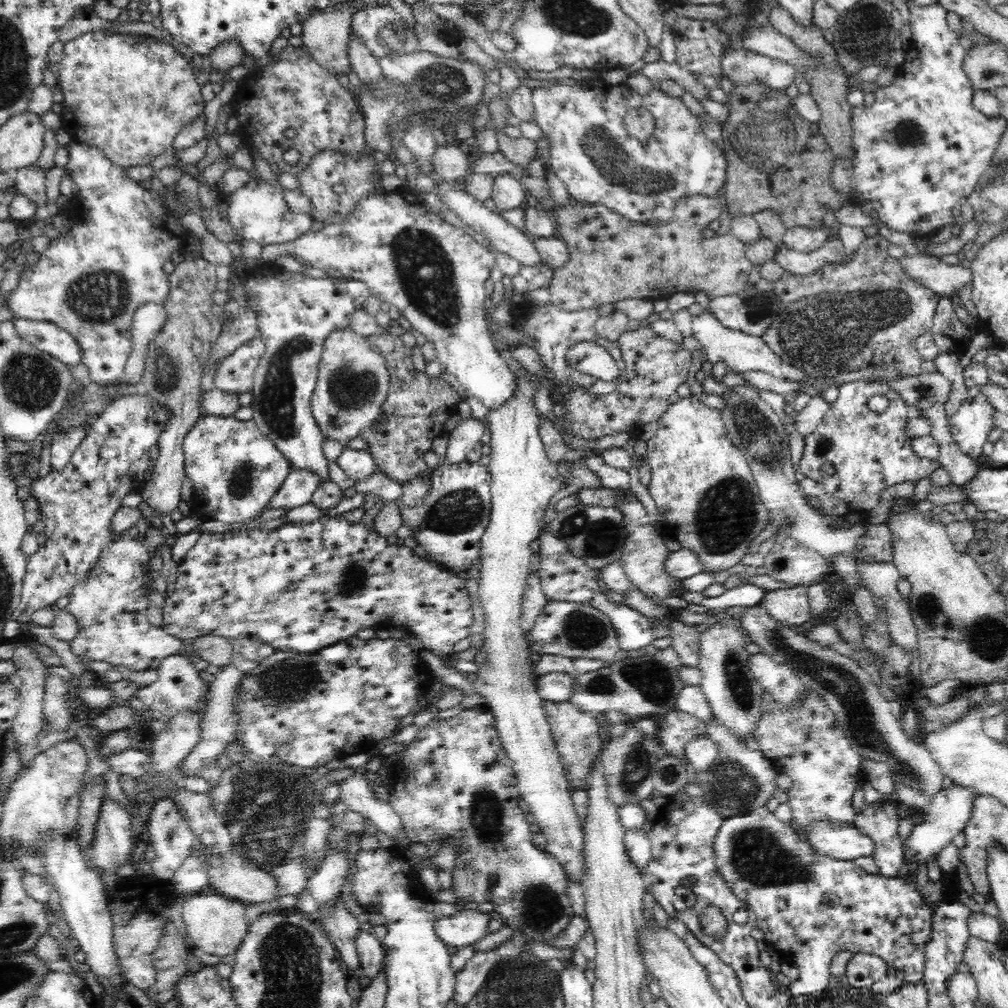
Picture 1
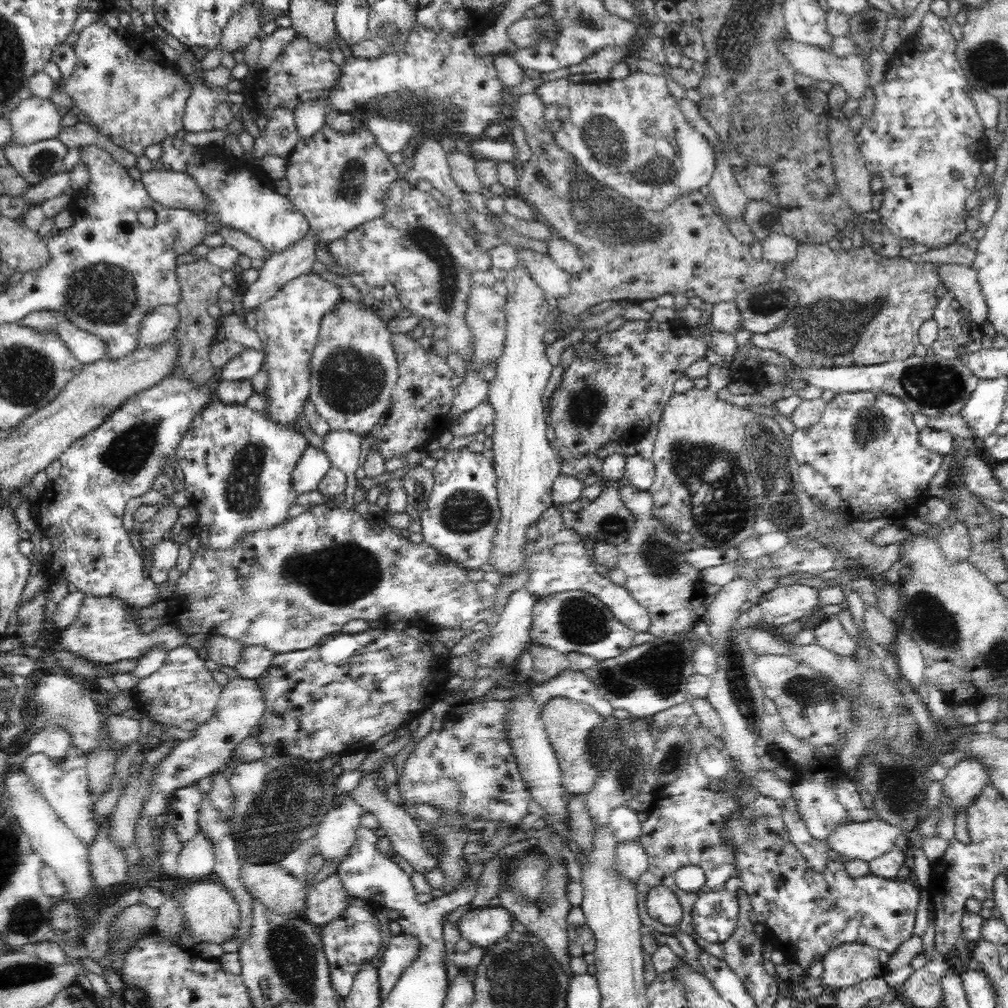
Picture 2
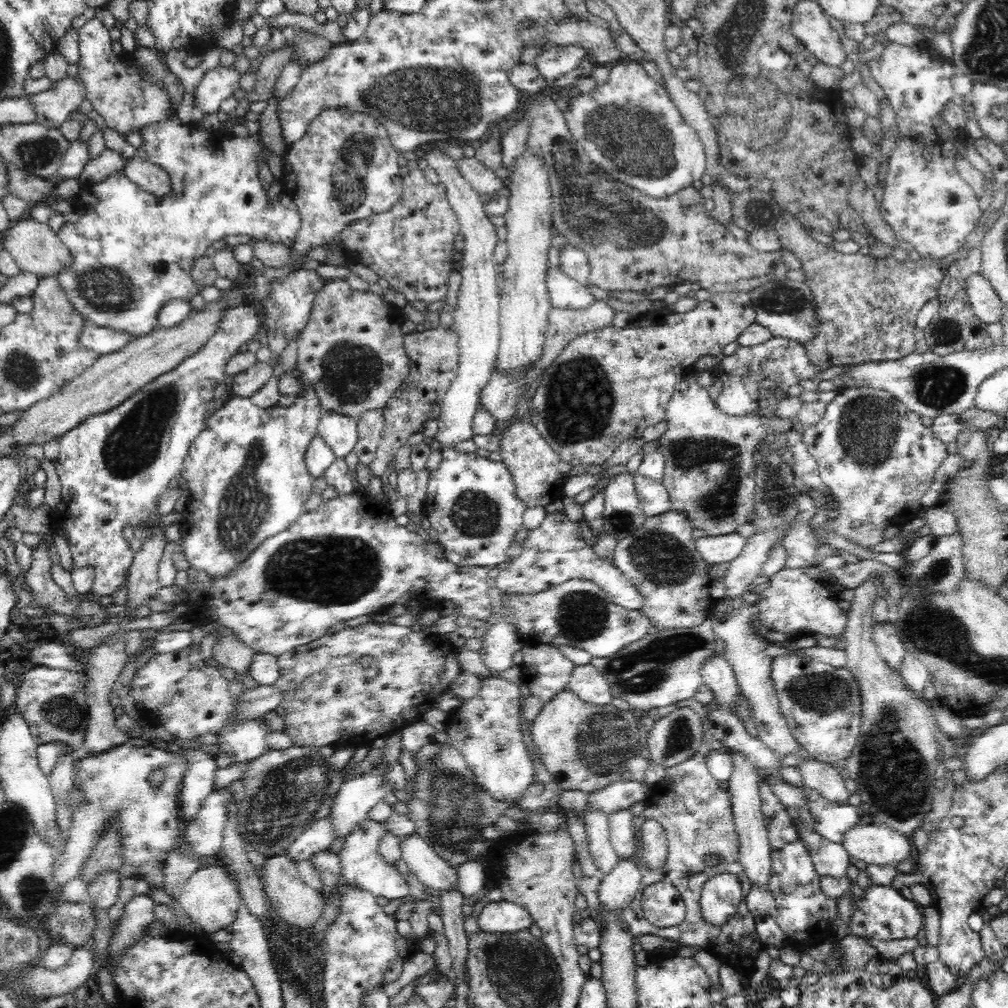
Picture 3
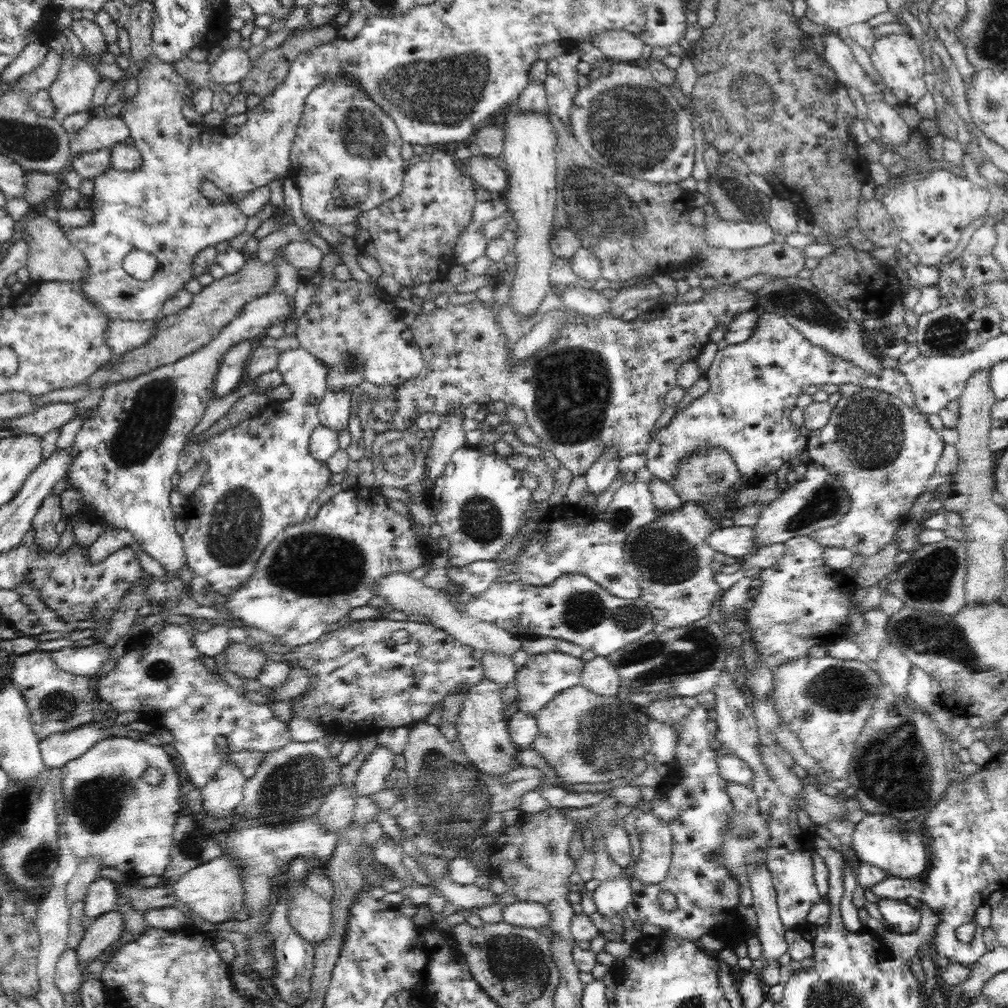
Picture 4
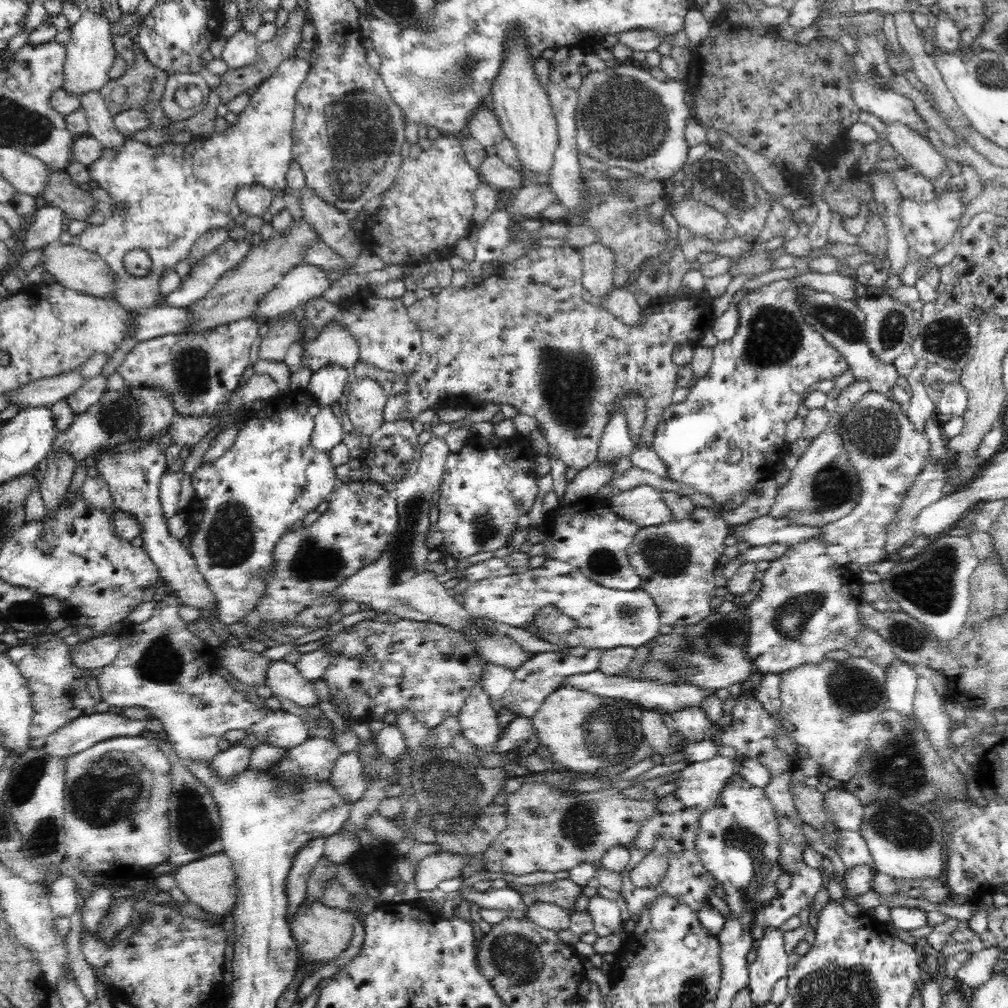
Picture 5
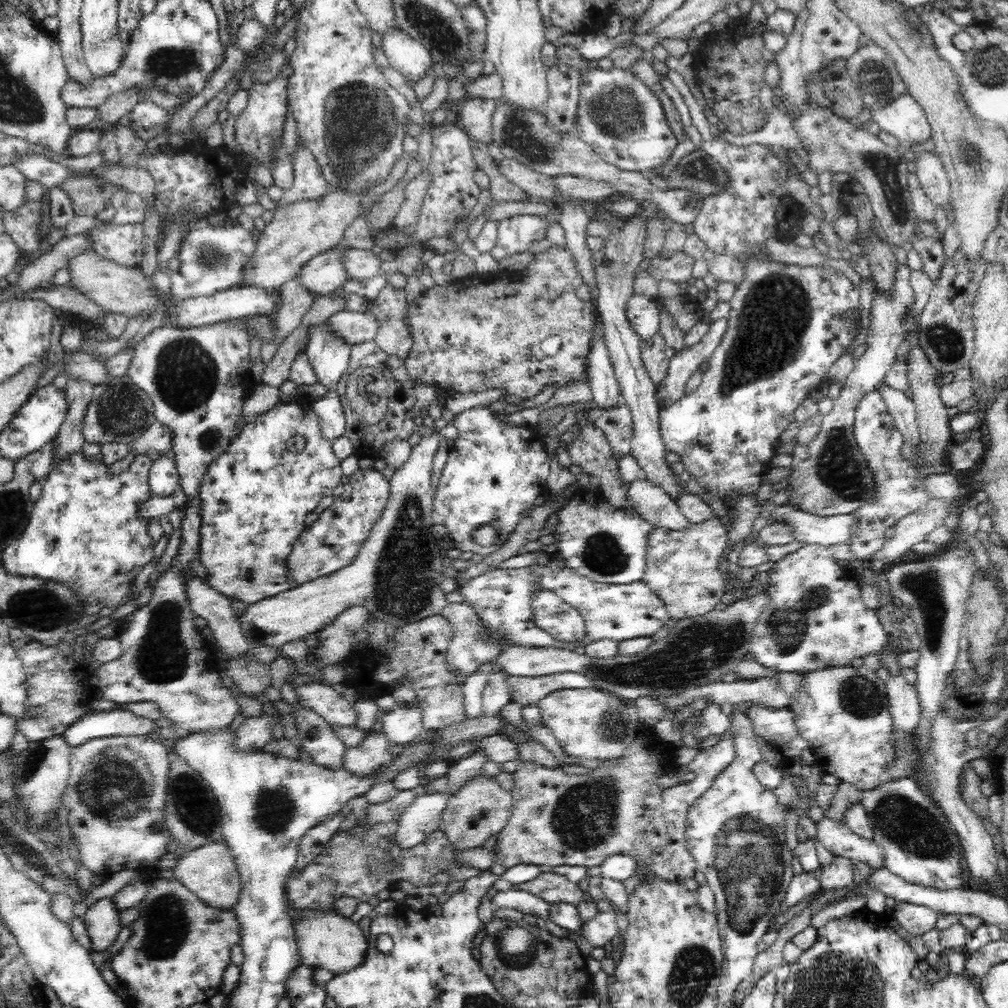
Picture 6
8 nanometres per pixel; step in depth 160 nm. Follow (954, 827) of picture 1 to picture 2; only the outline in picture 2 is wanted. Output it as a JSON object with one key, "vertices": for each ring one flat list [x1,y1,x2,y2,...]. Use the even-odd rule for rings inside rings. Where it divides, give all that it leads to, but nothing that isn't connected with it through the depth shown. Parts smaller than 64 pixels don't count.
{"vertices":[[964,759,951,768,943,780,942,790,949,796,950,810,956,816,968,806,987,785,986,767,978,759]]}

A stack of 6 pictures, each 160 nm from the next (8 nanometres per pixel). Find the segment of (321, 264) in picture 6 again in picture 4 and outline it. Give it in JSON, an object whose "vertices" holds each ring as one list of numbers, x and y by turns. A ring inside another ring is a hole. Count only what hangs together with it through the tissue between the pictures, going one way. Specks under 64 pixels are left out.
{"vertices":[[278,286,264,296,259,296,244,305,244,308,227,326,206,346,185,356,178,362,167,364,136,379,124,383,114,383,103,390,102,400,97,409,83,422,70,449,72,462,68,466,68,478,74,488,82,490,84,502,94,514,100,516,104,526,118,526,130,532,141,550,160,563,166,573,174,578,187,564,184,556,183,541,176,532,175,520,178,516,172,510,169,498,173,490,172,474,177,472,179,454,186,444,188,434,202,420,205,408,213,398,213,382,217,378,218,365,225,352,244,340,257,341,265,336,269,327,277,320,286,320,290,316,290,299]]}

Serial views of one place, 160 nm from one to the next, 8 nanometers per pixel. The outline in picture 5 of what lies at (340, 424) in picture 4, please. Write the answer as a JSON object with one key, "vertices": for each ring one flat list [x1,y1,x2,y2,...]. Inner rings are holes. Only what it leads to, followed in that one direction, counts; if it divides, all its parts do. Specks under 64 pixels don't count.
{"vertices":[[336,364,320,367,316,372,313,372,307,390,314,395,314,400,319,405,331,407,342,396,349,376,349,369]]}

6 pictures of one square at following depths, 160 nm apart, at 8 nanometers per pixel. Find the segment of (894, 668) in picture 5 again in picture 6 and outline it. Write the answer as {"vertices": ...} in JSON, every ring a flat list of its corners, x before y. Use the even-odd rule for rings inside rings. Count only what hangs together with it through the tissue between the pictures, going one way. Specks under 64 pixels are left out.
{"vertices":[[899,675,889,677,885,686,895,728,914,735,921,715,915,685,909,684,906,678]]}

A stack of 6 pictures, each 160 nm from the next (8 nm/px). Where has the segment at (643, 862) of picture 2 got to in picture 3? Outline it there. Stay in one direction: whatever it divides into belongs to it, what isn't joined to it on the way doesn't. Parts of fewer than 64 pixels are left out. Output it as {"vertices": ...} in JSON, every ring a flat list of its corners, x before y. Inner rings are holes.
{"vertices":[[631,858,619,860,618,864,601,878,597,891,598,900,610,908,626,908,635,897,641,883,640,862]]}

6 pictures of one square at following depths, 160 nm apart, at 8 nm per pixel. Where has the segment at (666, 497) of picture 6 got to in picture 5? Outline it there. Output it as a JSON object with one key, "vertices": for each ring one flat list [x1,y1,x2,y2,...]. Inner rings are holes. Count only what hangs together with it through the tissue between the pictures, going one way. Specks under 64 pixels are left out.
{"vertices":[[644,485,624,490,616,493,607,502,614,513,630,522,635,522,641,528,659,526,675,520,672,511,662,499,662,491,652,486]]}

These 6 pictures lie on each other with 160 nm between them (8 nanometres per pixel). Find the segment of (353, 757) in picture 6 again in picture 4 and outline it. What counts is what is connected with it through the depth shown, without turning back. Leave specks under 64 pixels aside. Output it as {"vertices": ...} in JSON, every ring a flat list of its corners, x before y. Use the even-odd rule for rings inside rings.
{"vertices":[[340,781,325,796,324,804,316,812,317,822,322,829,340,832,346,825,353,822,354,804,352,787]]}

